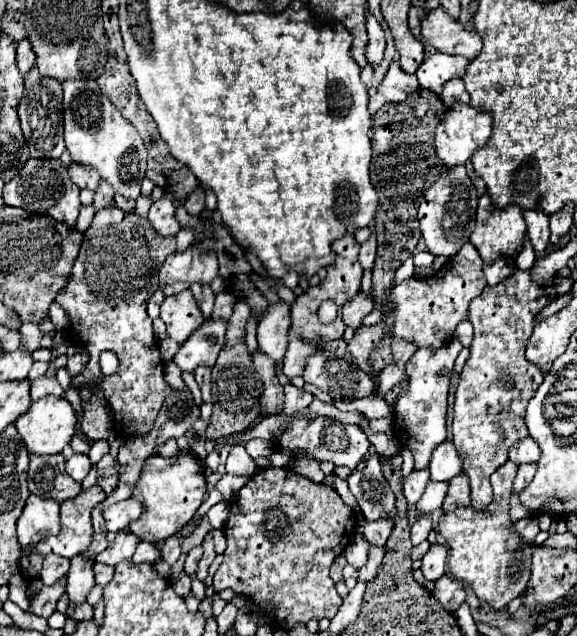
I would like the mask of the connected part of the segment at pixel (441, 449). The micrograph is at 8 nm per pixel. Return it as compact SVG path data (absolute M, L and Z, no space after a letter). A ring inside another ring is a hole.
M445 441L435 447L429 471L431 471L431 481L449 481L455 475L459 475L463 469L461 457L451 441Z

